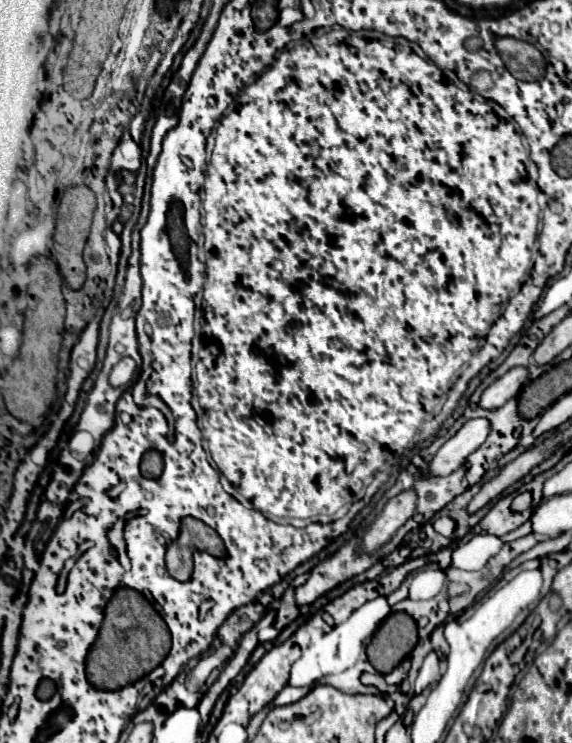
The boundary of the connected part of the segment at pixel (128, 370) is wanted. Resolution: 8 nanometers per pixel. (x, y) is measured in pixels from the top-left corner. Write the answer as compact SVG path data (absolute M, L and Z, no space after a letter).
M126 357L126 359L122 359L120 363L114 365L114 369L110 373L110 385L122 387L122 385L130 383L134 379L134 373L136 373L136 363L130 357Z

